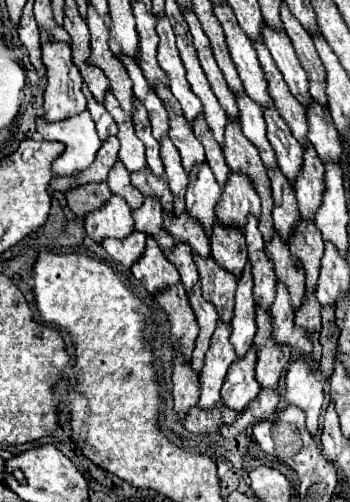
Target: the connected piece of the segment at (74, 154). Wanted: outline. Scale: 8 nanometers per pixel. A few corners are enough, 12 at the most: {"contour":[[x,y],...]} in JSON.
{"contour":[[89,112],[55,124],[37,118],[45,140],[65,144],[53,178],[93,164],[101,146]]}

